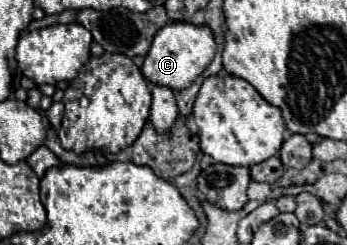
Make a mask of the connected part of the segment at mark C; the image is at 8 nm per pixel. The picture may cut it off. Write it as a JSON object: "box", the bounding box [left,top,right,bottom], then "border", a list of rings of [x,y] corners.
{"box":[142,22,216,92],"border":[[[172,22],[160,28],[152,40],[152,46],[144,58],[142,74],[156,86],[166,86],[174,92],[188,88],[212,62],[216,52],[214,36],[208,26],[192,26],[186,22]]]}

